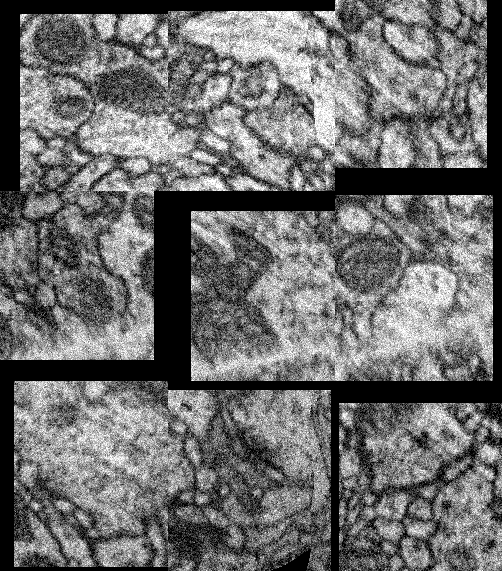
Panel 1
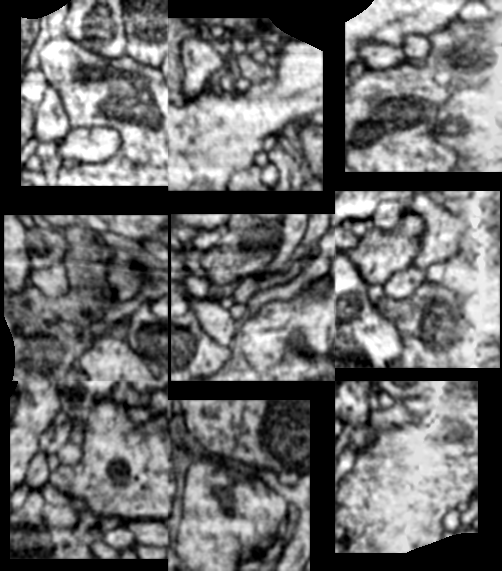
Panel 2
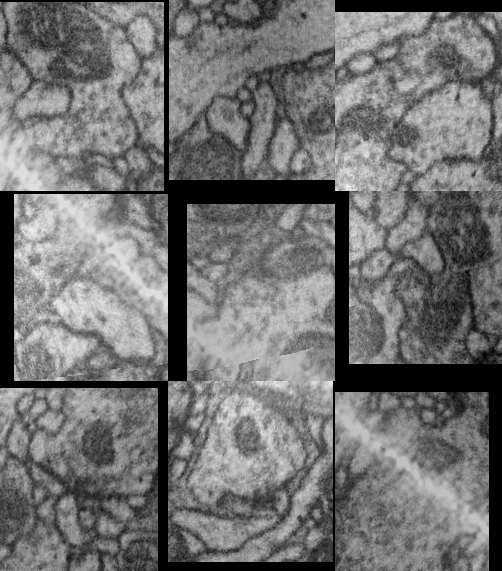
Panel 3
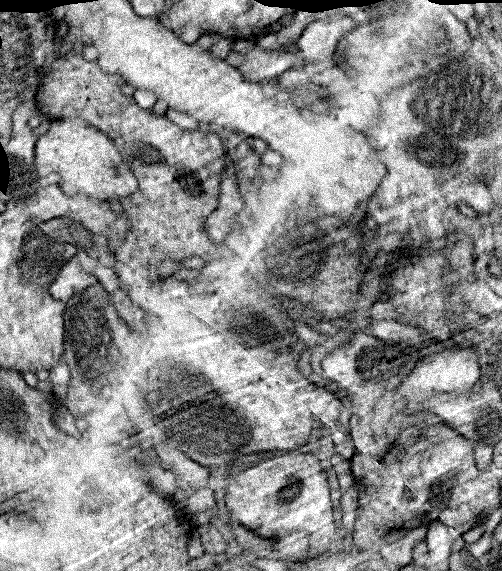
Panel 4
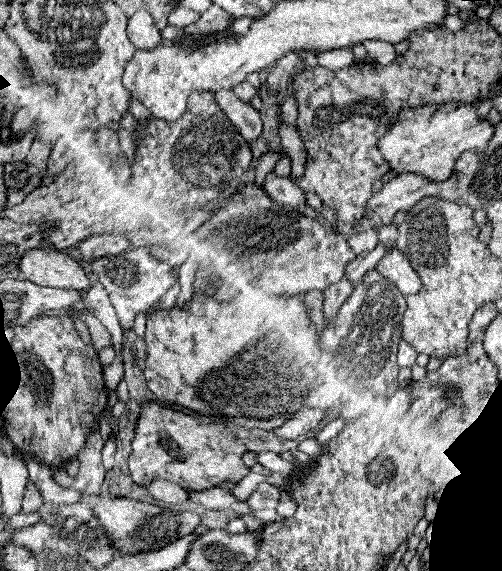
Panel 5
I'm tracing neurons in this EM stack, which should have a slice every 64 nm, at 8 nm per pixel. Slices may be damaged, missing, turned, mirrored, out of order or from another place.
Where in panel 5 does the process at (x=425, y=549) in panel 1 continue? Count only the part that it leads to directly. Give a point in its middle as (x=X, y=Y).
(x=15, y=558)

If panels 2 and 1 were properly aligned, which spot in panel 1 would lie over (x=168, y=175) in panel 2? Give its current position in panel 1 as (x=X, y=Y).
(x=331, y=87)

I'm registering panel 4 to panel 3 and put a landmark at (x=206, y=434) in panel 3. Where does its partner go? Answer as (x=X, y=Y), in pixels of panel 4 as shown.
(x=330, y=490)

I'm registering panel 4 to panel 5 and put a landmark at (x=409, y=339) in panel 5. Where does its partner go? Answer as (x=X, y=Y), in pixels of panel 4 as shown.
(x=56, y=351)

